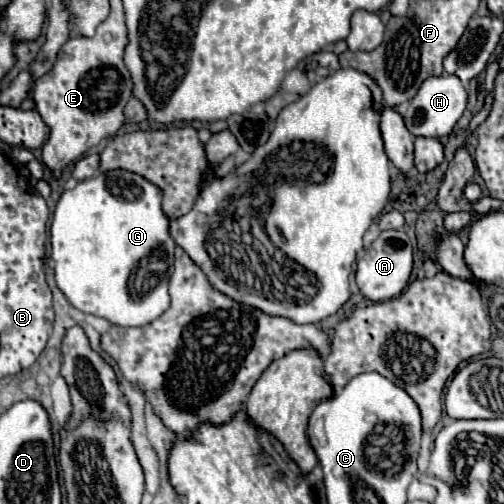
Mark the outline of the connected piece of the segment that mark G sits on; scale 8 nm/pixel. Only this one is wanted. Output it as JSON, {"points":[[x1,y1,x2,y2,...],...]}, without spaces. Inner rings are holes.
{"points":[[112,170,106,172,106,176,96,174,96,178,82,180,76,188,60,196,52,214,50,256,56,262,56,284,74,308,104,318,114,326,136,328,150,324,170,306,168,282,176,244,168,234,168,218,160,208,160,200,160,188,126,170]]}

